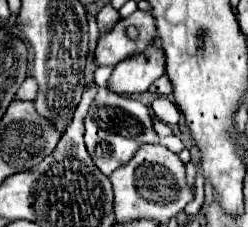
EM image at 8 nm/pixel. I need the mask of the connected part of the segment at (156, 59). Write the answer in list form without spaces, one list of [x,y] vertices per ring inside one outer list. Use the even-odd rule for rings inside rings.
[[[158,42],[152,44],[148,56],[136,56],[136,60],[120,62],[110,80],[108,90],[122,96],[144,94],[148,92],[150,84],[164,74],[164,52],[158,52]]]

